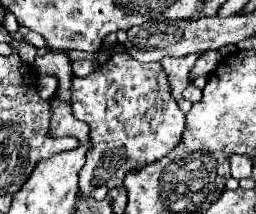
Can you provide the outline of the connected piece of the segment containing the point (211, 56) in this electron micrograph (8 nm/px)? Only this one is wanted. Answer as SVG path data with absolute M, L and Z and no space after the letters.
M205 51L205 53L197 59L197 63L195 63L193 71L191 71L191 81L193 81L195 77L199 77L199 75L209 75L209 73L219 65L221 59L223 59L223 57L221 57L219 51Z

